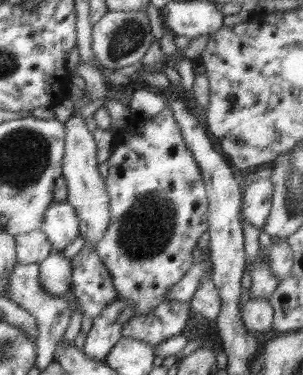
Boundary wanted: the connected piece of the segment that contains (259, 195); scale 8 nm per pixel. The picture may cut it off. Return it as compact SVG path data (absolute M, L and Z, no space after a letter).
M257 178L243 184L241 217L258 231L266 224L274 197L274 187L269 179Z

